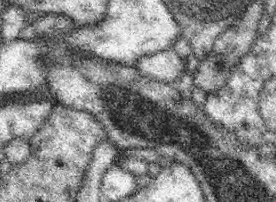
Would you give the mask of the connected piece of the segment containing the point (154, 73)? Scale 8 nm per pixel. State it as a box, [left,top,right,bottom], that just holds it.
[132,48,187,86]

